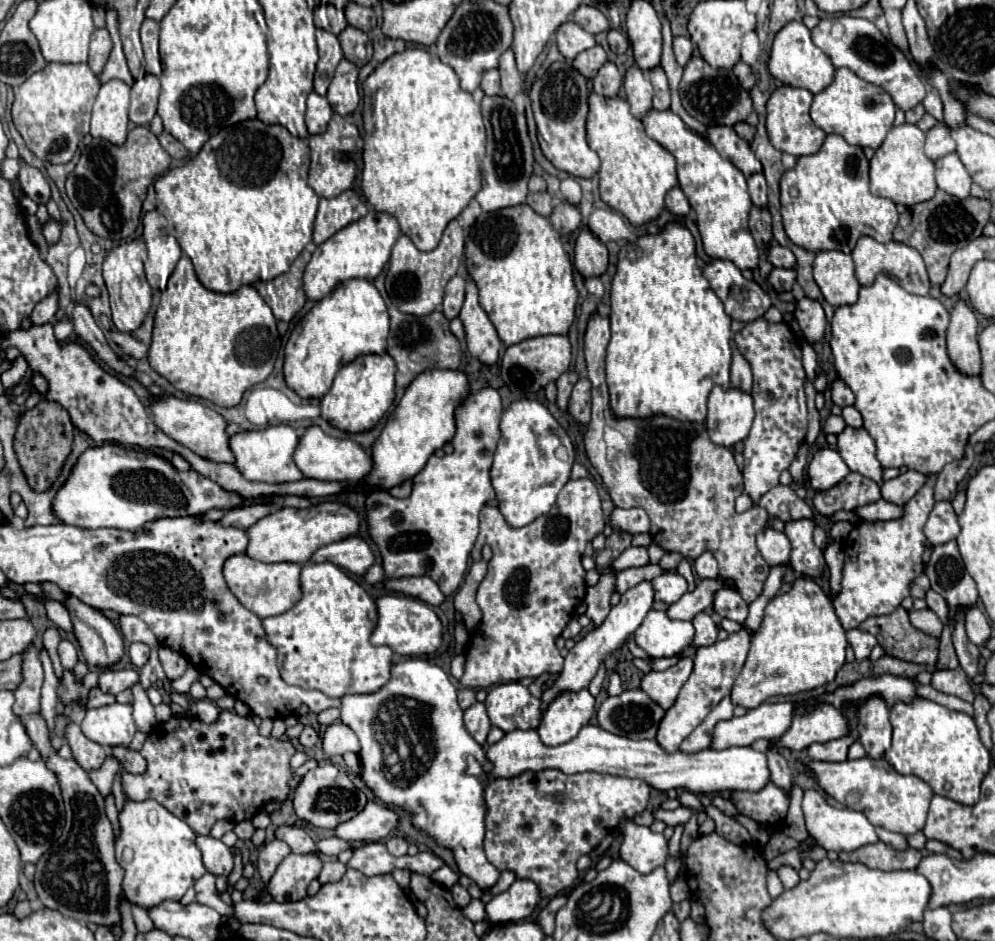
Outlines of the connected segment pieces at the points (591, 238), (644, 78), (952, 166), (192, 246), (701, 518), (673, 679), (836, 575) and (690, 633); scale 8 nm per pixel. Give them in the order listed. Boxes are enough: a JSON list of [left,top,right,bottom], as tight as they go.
[[574,227,608,277],[624,65,652,119],[936,153,972,199],[154,119,318,293],[584,313,770,603],[642,657,694,709],[824,543,844,593],[634,609,694,657]]

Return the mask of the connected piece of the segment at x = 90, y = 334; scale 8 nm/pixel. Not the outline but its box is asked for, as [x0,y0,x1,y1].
[74,305,136,377]

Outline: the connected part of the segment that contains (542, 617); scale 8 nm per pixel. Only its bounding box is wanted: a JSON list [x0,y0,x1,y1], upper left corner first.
[460,479,604,689]

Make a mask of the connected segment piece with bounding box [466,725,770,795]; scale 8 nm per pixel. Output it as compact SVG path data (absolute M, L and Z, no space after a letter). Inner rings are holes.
M586 725L580 733L568 743L548 747L542 743L534 729L530 731L512 731L506 733L498 743L490 745L486 751L486 761L492 763L492 769L486 771L478 761L470 761L466 773L478 779L498 779L498 777L518 777L524 771L542 771L542 769L558 769L566 775L582 773L582 771L598 771L620 777L642 779L650 787L658 791L668 789L686 789L692 793L714 793L714 791L762 791L770 781L770 771L766 763L766 755L754 751L750 747L732 747L732 749L704 749L698 753L668 753L662 749L658 741L632 741L628 737L612 735L600 727Z

